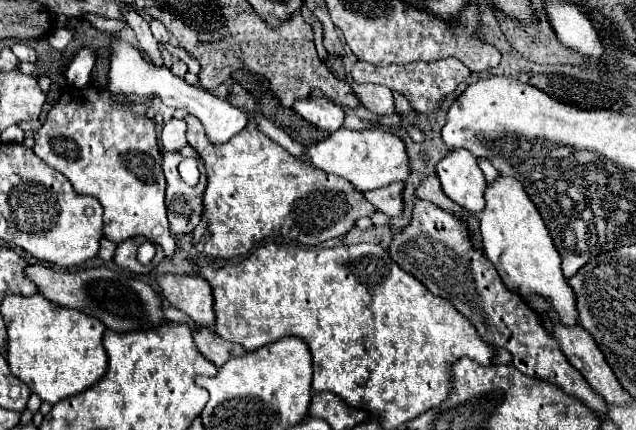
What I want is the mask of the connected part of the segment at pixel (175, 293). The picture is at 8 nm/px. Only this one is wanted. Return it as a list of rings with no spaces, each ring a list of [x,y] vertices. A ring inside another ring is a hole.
[[[164,274],[158,276],[158,284],[164,298],[174,308],[186,312],[198,326],[212,326],[216,322],[212,286],[204,278]]]

